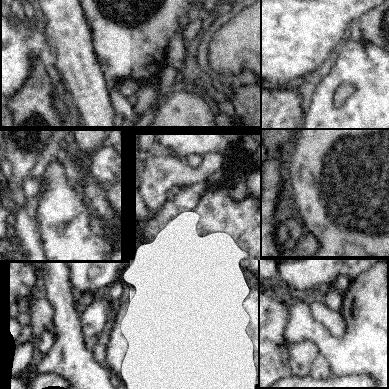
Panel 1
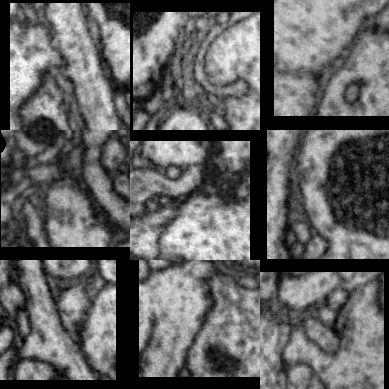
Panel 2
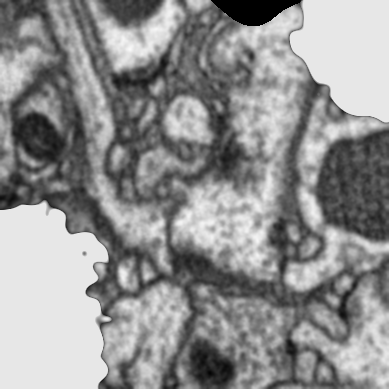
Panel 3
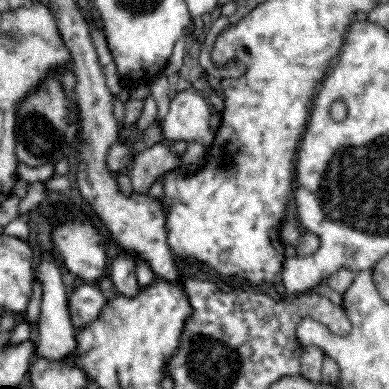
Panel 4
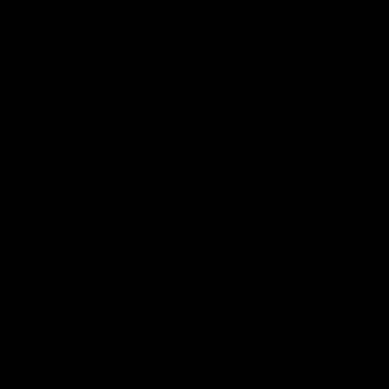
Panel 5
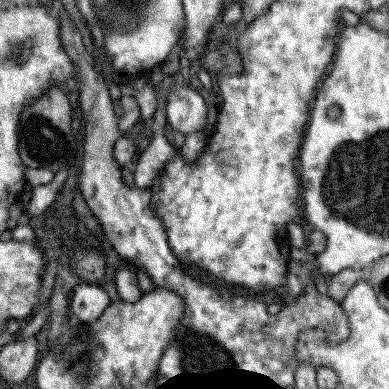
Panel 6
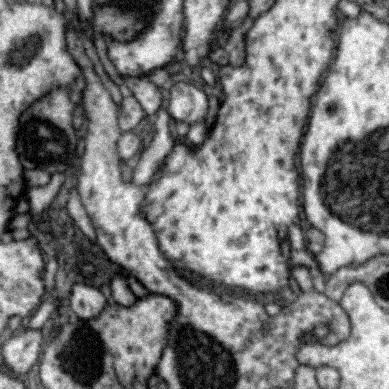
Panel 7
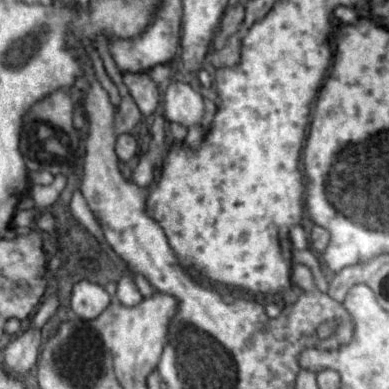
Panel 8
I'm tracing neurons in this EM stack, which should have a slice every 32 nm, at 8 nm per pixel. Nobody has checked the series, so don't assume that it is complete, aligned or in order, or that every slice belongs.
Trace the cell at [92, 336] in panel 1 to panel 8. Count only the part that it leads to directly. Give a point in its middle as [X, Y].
[89, 301]

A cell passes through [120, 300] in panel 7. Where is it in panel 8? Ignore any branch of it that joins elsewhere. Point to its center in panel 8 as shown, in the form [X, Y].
[130, 296]

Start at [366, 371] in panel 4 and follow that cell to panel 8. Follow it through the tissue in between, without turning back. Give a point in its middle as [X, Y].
[385, 351]

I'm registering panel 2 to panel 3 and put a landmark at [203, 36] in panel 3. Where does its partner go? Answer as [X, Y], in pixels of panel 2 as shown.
[200, 42]

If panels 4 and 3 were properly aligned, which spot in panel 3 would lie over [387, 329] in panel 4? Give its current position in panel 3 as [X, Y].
[384, 333]

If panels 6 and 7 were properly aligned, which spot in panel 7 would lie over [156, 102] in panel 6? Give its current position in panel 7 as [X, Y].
[159, 101]

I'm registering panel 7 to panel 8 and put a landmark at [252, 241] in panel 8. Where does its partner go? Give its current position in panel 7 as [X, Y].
[254, 242]

